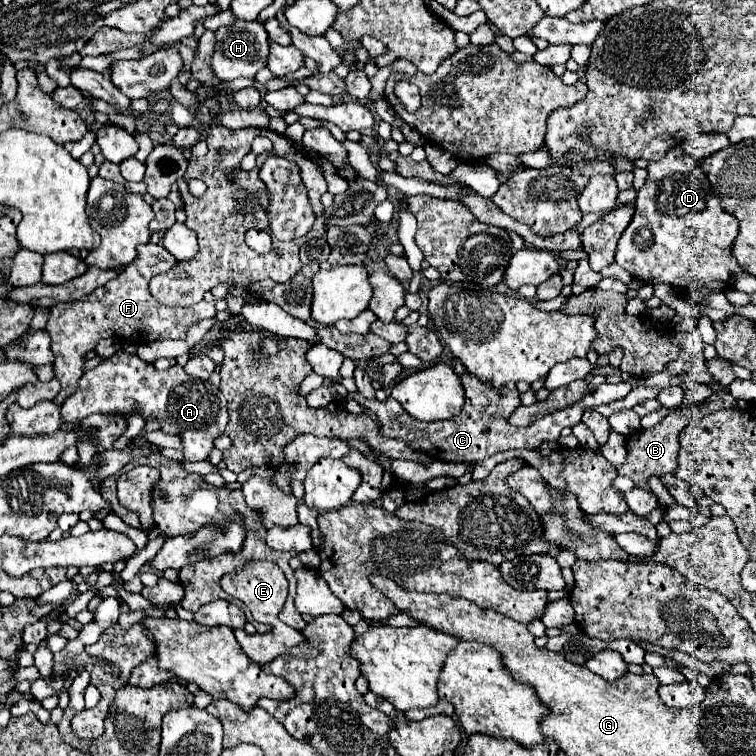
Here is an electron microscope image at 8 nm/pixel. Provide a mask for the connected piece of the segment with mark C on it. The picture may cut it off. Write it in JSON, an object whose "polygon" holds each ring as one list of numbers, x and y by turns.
{"polygon":[[462,363,454,365,456,375,460,377,464,391,466,391,466,403,462,407,462,411,446,421,434,421,434,423,422,423,416,419,410,419,410,415,400,407,400,403,392,397,388,397,386,401,368,401,364,403,378,419,380,425,380,435,386,439,398,439,404,441,410,449,426,453,432,461,448,461,448,463,468,463,468,461,482,461,498,451,510,451,510,449,536,449,542,441,558,441,560,431,564,427,574,427,576,423,580,423,582,413,588,409,594,409,598,405,606,405,612,403,616,399,626,397,632,389,622,381,618,385,610,385,604,383,600,385,594,393,588,393,580,403,574,403,566,409,554,411,552,415,544,415,538,421,530,423,528,427,516,427,508,423,508,417,514,413,514,409,518,409,520,403,520,393,516,389,514,383,508,383,506,387,490,387,490,383,480,381,476,375,470,375]]}

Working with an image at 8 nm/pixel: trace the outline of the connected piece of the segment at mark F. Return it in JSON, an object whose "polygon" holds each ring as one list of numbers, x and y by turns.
{"polygon":[[144,243,138,247,136,263,130,263,116,279,74,303,58,303,50,309,46,331,50,333,52,351,56,355,54,375,62,383,62,391,54,403,62,405,64,399,76,391,84,373,82,369,86,363,86,353,92,351,100,339,134,339,136,343,148,343,156,339,186,339,188,329,194,323,216,317,214,303,200,301,192,307,164,307,148,293,150,279,162,271,168,271,172,265,176,265,176,259,162,245]]}

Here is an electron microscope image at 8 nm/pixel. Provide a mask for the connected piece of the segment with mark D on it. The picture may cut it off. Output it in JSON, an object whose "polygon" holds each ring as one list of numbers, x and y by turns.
{"polygon":[[672,147,660,161,648,163,646,169,648,177,638,191,634,217,618,241,616,263,640,281,668,283,696,297,704,297,710,291,724,291,724,287,730,285,730,279,742,271,730,253,730,247,738,235,738,219,722,211,718,197,712,193,700,165,682,147]]}

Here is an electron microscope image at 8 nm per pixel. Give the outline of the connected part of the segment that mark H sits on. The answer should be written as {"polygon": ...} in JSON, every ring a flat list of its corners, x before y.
{"polygon":[[236,21,230,27,220,27,216,31,216,53,212,55,212,69,220,81,232,81,236,77,254,79,254,75,266,67,268,59,268,35,262,23,256,21]]}

